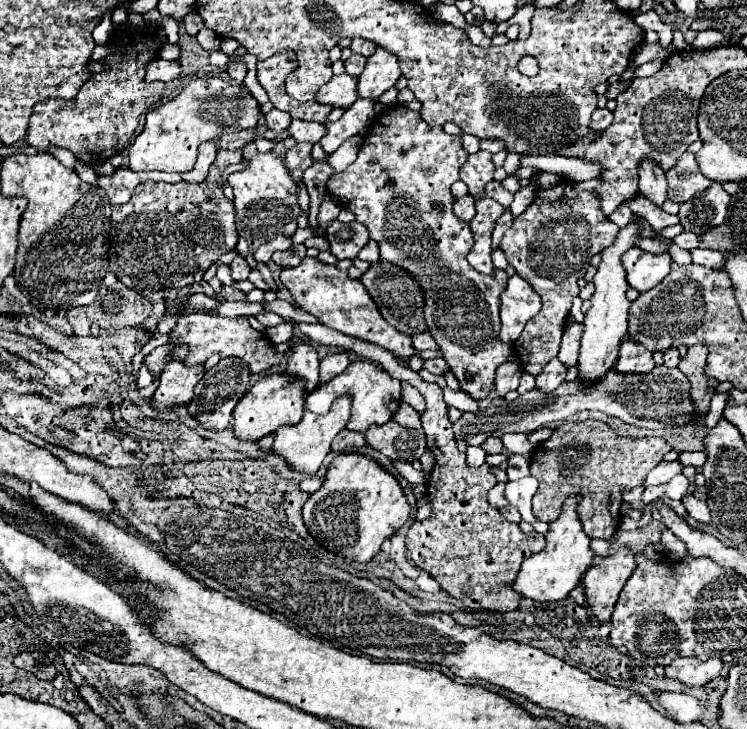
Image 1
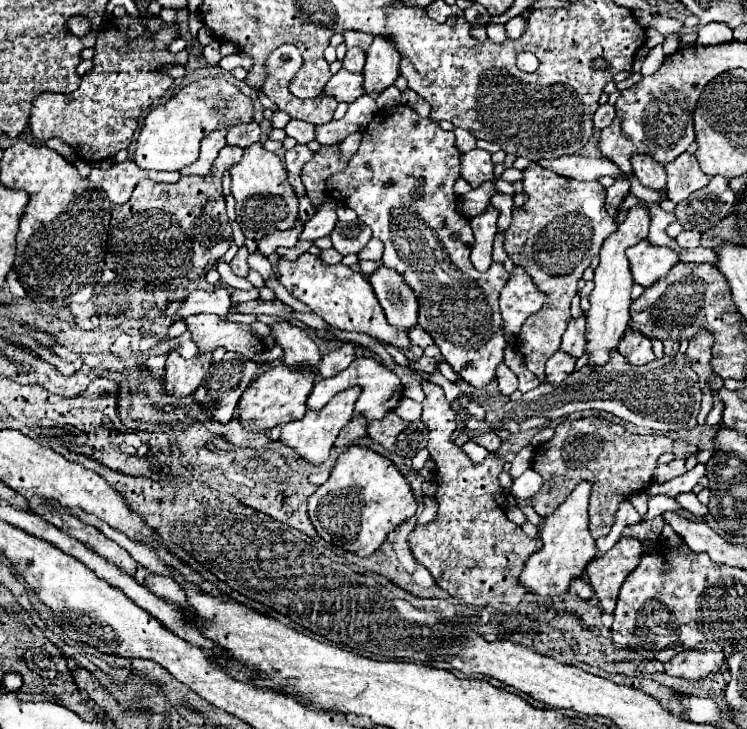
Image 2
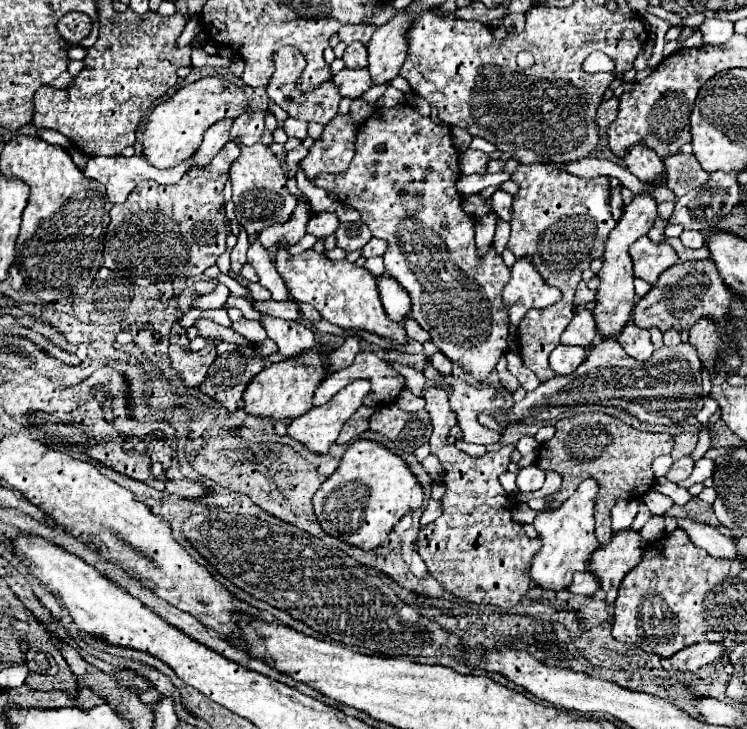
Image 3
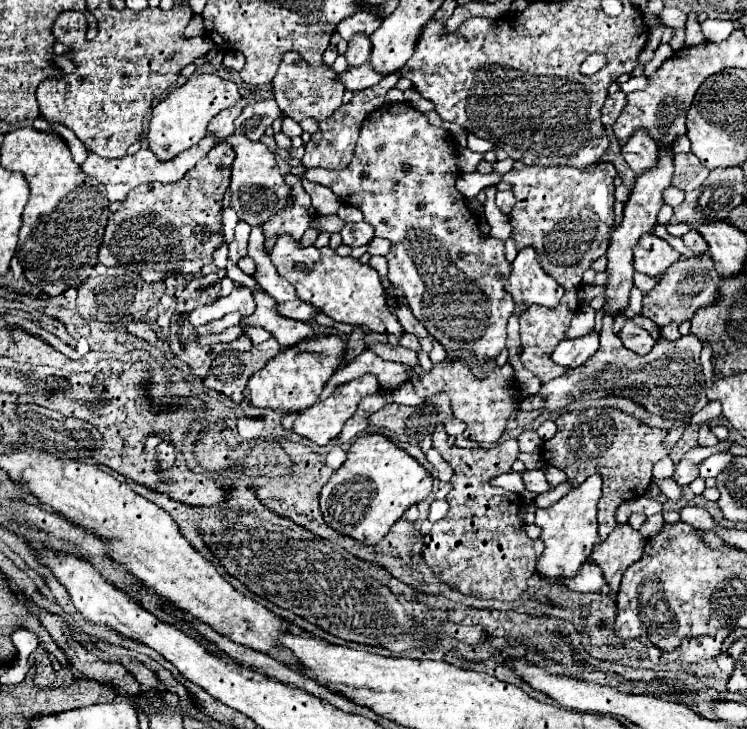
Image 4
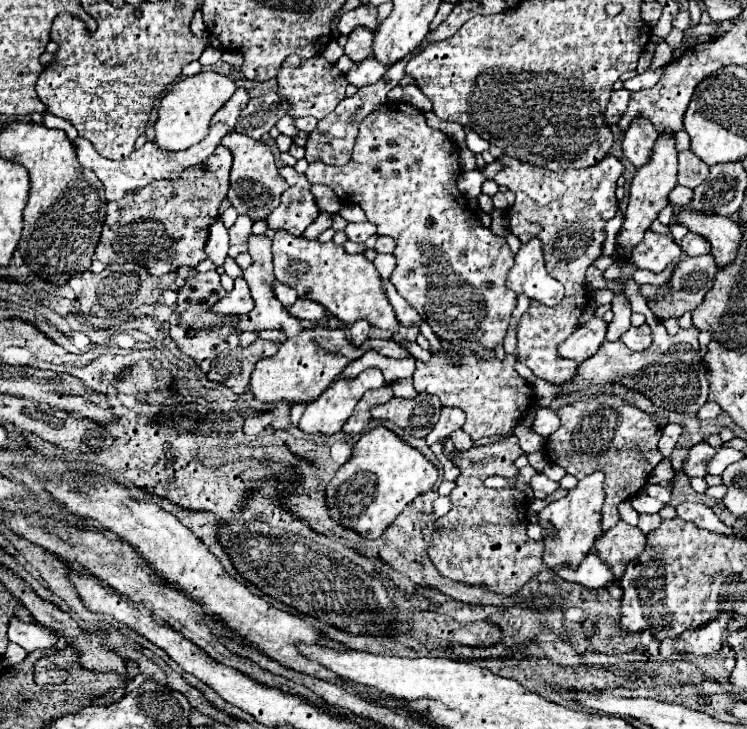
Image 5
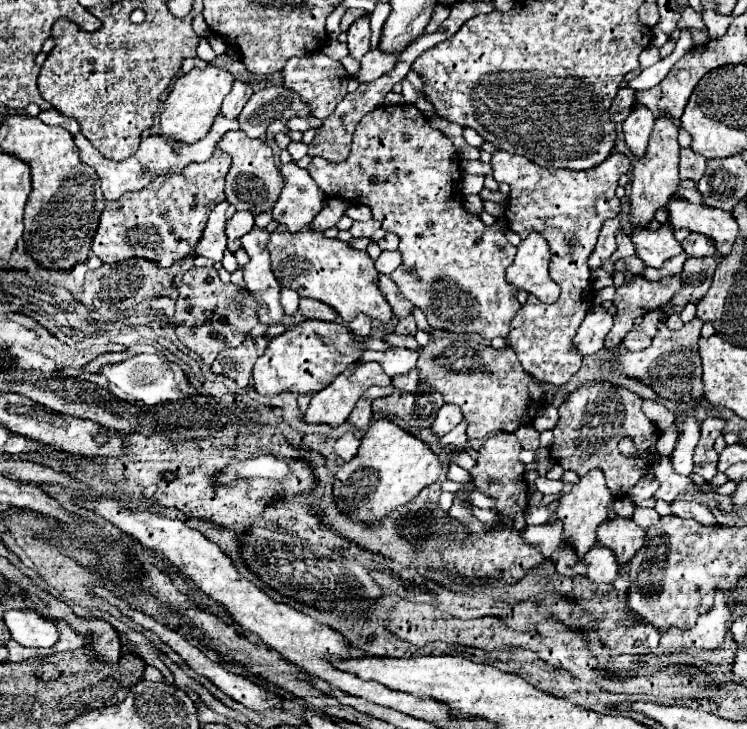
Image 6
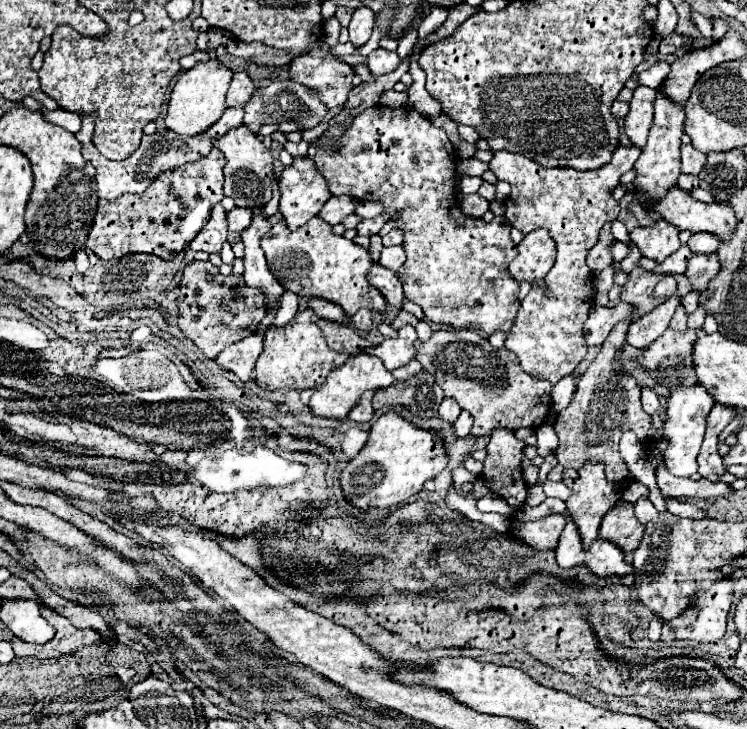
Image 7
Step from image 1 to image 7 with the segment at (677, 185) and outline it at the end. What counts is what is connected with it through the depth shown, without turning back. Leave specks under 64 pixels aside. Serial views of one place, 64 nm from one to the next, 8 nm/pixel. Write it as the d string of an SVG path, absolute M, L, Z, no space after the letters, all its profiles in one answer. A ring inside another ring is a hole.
M692 144L682 146L682 172L684 174L700 174L706 164L706 154L696 150Z

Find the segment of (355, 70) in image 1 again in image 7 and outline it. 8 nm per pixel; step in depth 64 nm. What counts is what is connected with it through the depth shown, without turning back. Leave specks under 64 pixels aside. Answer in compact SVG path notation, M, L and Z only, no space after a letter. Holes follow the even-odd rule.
M356 8L354 14L352 14L352 20L348 24L348 32L350 32L350 42L354 46L362 46L368 42L370 34L372 34L372 28L374 28L374 12L370 8Z

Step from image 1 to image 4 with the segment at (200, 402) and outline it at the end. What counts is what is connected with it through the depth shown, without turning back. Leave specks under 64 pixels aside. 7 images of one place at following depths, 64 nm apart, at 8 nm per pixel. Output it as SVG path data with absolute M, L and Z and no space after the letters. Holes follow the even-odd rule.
M270 338L262 344L254 344L248 352L224 350L212 362L210 374L204 378L204 386L230 396L234 402L240 402L244 398L244 388L250 376L278 352L280 344L276 338Z

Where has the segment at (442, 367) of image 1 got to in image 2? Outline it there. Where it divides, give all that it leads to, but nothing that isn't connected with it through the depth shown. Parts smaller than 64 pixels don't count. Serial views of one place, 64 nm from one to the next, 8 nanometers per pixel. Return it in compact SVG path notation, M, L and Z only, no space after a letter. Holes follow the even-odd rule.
M420 356L418 360L410 362L412 370L420 370L420 372L434 372L436 370L436 358L428 358L428 356Z

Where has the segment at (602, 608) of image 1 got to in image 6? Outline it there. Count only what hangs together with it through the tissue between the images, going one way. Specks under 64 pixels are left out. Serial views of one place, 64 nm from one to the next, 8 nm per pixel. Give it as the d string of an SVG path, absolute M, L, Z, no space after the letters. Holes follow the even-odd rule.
M618 514L598 526L598 544L610 548L616 554L620 566L640 550L644 538L646 532L634 524L632 518L622 518Z

